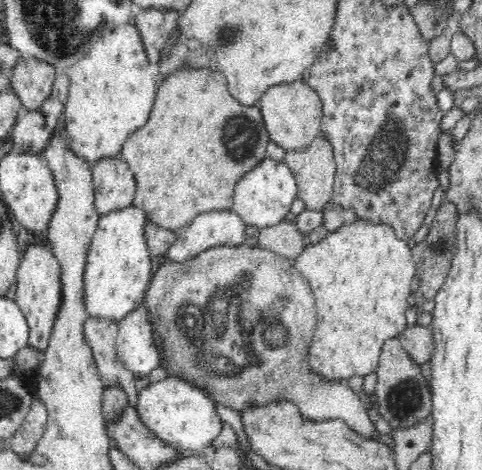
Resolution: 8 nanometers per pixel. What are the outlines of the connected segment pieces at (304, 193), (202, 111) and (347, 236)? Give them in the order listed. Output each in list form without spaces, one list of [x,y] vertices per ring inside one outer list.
[[[321,131],[316,138],[304,148],[290,148],[285,150],[285,161],[292,169],[297,182],[297,197],[304,202],[307,213],[317,213],[326,202],[331,201],[332,192],[335,191],[335,178],[337,162],[332,141],[328,134]]]
[[[184,66],[166,73],[160,86],[156,86],[154,104],[146,122],[128,134],[120,146],[118,155],[128,162],[135,180],[133,203],[139,204],[154,224],[170,229],[184,228],[202,212],[230,209],[236,182],[266,156],[269,132],[261,108],[258,103],[238,102],[230,96],[228,88],[224,73],[206,66]]]
[[[358,217],[354,222],[327,230],[318,242],[306,240],[292,263],[306,277],[315,296],[317,327],[308,356],[313,370],[340,380],[375,372],[384,340],[397,337],[407,326],[404,314],[409,307],[410,284],[415,275],[415,260],[407,240],[402,240],[388,224]]]

